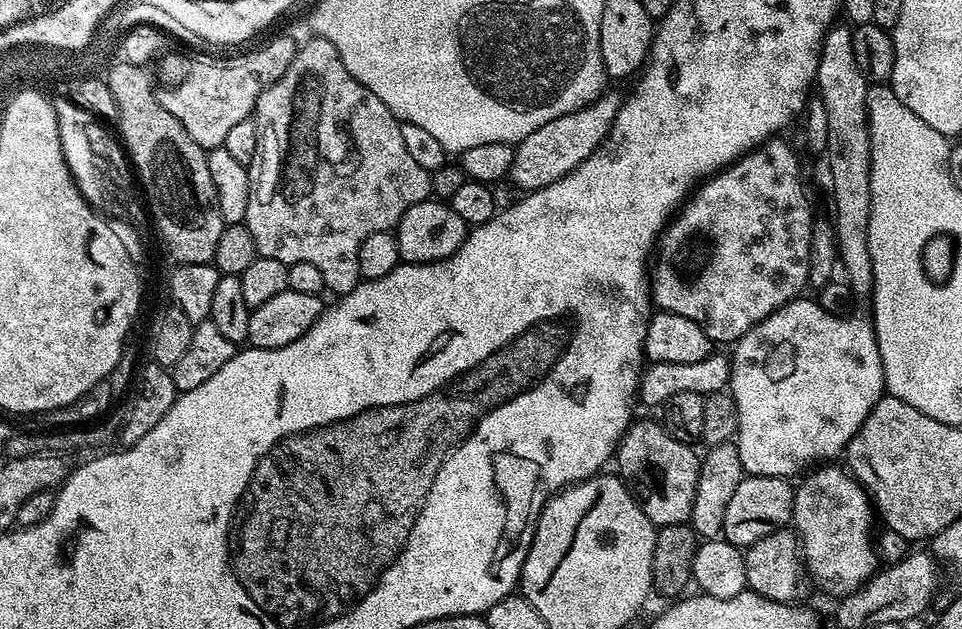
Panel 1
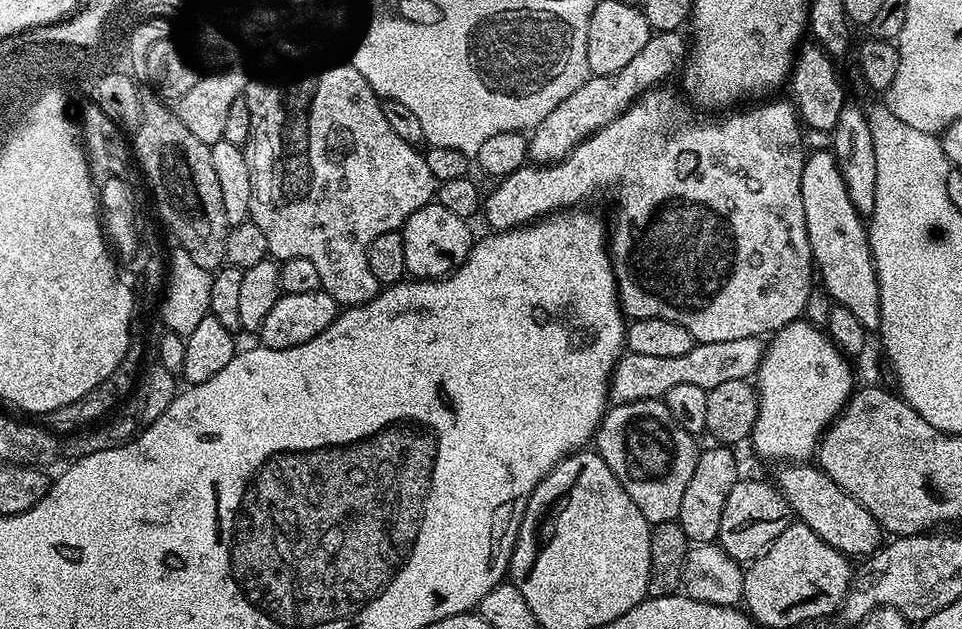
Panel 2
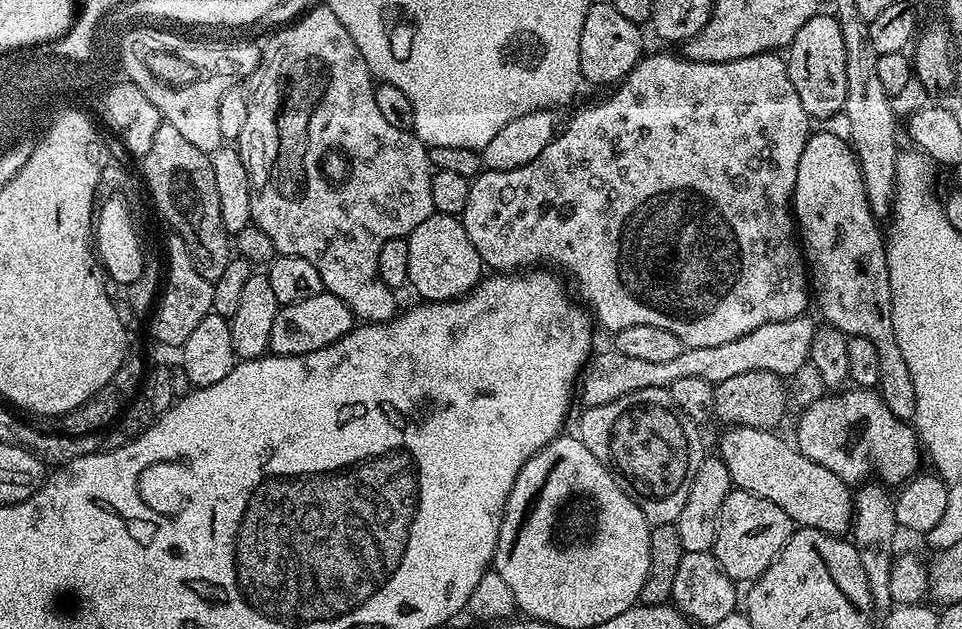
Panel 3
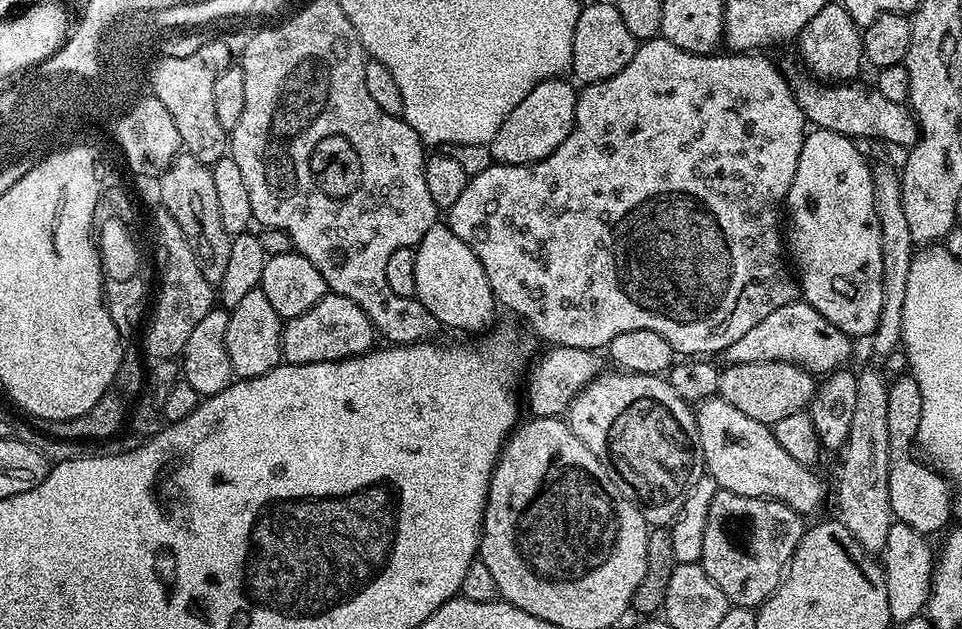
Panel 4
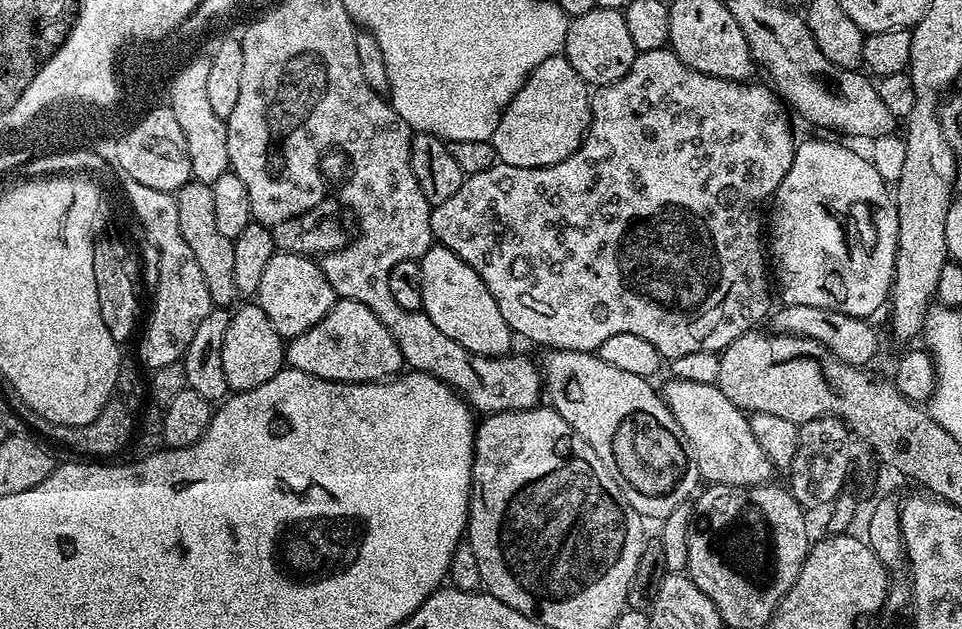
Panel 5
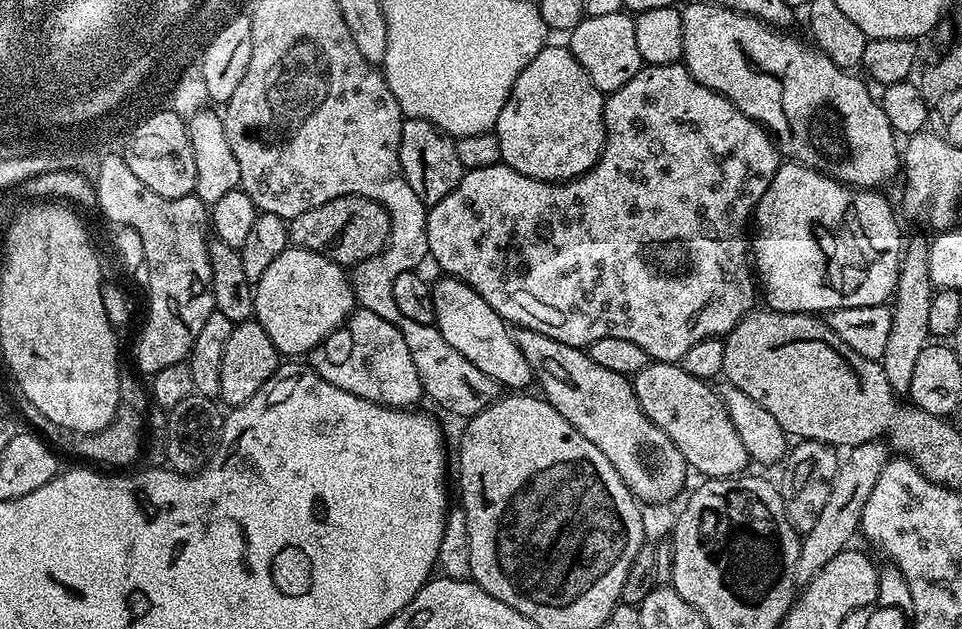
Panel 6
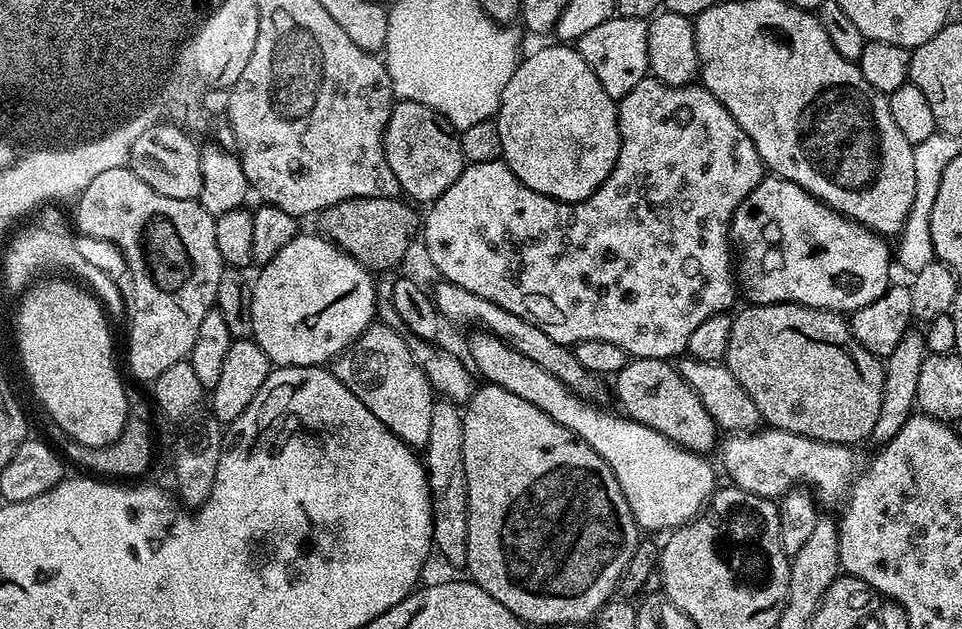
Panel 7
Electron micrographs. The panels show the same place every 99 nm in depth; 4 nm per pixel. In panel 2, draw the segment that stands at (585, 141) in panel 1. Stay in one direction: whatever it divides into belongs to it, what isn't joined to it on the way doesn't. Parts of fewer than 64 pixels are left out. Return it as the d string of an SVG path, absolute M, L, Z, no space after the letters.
M683 31L657 32L642 46L636 55L618 74L605 76L589 75L588 81L566 102L559 104L537 128L531 129L528 142L528 159L533 165L545 166L559 164L571 154L584 140L591 138L595 132L602 130L607 124L614 122L631 106L639 96L651 92L653 88L663 85L672 71L685 63L690 51L690 40Z

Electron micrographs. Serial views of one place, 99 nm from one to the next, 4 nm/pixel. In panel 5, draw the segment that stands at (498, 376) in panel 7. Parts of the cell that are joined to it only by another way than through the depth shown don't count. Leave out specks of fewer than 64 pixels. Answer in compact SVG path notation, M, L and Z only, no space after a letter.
M433 243L430 250L419 260L422 270L422 311L428 315L430 322L446 334L446 338L454 338L458 346L466 346L466 350L475 356L507 356L513 351L514 333L506 318L502 318L502 310L498 310L498 302L494 302L494 294L478 278L478 274L454 254L452 248Z

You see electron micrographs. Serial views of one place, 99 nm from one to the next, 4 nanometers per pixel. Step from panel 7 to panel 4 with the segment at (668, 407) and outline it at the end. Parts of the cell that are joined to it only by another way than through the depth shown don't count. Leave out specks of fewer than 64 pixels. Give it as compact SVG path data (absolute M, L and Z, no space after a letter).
M719 398L700 401L695 413L700 435L700 453L704 456L704 467L707 475L716 479L717 489L740 494L743 497L762 497L782 501L783 504L790 506L803 516L810 515L809 513L823 502L826 496L823 482L812 472L813 469L794 461L794 458L782 449L769 425L756 422L754 418L747 418L742 410L735 409L730 402Z

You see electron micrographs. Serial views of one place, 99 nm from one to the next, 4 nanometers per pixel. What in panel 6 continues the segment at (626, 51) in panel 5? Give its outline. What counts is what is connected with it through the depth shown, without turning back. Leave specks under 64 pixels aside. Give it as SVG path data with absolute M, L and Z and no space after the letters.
M597 11L595 14L585 15L584 19L578 22L578 26L566 36L568 51L574 54L574 58L582 66L582 70L586 70L586 74L590 74L590 82L594 82L594 86L598 86L598 90L605 94L617 92L622 86L626 86L626 82L630 82L630 78L634 78L634 74L638 74L642 67L638 54L638 37L634 34L634 19L627 11L619 11Z

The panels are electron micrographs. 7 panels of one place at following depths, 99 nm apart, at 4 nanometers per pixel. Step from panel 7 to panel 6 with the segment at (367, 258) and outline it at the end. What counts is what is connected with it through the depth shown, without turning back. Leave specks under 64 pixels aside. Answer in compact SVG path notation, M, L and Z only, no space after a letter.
M339 196L322 206L314 206L287 221L288 242L293 248L305 248L322 254L341 266L354 266L376 256L388 247L390 218L378 202L365 196Z

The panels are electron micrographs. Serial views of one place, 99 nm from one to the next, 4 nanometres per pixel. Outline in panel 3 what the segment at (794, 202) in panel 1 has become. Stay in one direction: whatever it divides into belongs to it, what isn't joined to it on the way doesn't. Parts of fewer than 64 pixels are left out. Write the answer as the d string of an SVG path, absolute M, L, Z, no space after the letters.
M766 51L730 62L694 62L687 60L683 54L671 56L668 52L656 52L653 56L648 55L641 55L638 63L628 71L627 76L620 81L618 86L609 91L612 93L605 100L600 100L597 104L592 104L589 108L584 108L581 112L576 113L565 130L563 127L559 135L546 146L546 150L542 150L542 154L538 158L534 158L534 162L505 172L484 170L475 180L471 181L470 198L466 200L466 210L462 219L466 234L470 234L470 242L474 242L474 250L478 250L481 261L487 267L488 264L492 267L489 269L500 274L512 274L517 270L531 269L533 266L539 265L536 264L539 260L544 263L541 265L548 266L548 263L553 260L558 267L565 268L576 279L576 284L580 287L581 297L579 296L579 299L590 309L595 323L599 327L601 324L609 334L626 330L626 326L662 326L662 330L670 330L674 334L678 334L678 338L682 338L685 348L722 346L722 342L734 342L734 338L742 338L742 334L750 334L750 330L758 330L758 326L766 326L766 322L782 322L805 315L809 311L808 304L810 308L810 273L806 267L805 257L802 255L801 245L798 243L798 229L794 223L792 211L792 195L794 194L794 182L798 178L798 158L802 158L802 150L810 135L810 127L808 128L810 117L806 114L806 110L802 110L802 102L794 91L794 82L790 82L785 57L775 51Z

